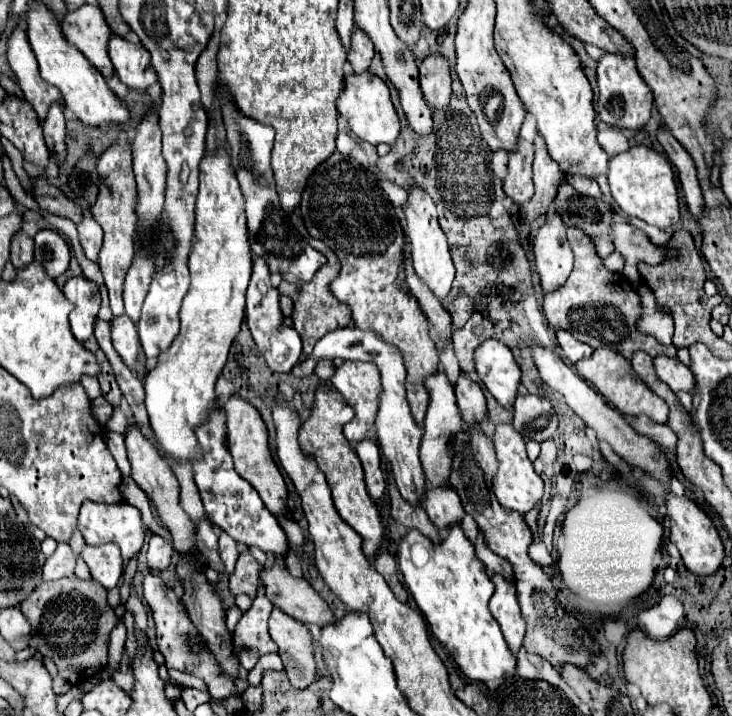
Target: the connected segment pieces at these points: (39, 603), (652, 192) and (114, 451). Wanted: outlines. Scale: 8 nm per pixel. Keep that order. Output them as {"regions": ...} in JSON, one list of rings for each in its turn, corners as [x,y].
{"regions":[[[[65,577],[59,581],[41,581],[21,603],[21,611],[31,625],[29,647],[43,649],[43,653],[53,659],[59,675],[67,683],[75,683],[75,679],[91,679],[107,667],[107,643],[111,629],[117,625],[117,615],[107,603],[107,591],[93,579],[83,581],[77,577]]],[[[645,145],[631,147],[609,161],[609,187],[611,195],[621,211],[631,217],[639,217],[645,223],[667,229],[679,221],[679,195],[675,185],[675,173],[671,163]]],[[[107,433],[107,441],[105,443],[107,443],[113,459],[117,461],[117,467],[119,467],[123,479],[129,479],[131,477],[131,465],[127,461],[127,451],[125,451],[125,439],[123,439],[123,435],[119,435],[119,433]]]]}

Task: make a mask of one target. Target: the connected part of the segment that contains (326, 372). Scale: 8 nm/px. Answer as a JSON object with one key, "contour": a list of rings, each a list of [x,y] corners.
{"contour":[[[321,359],[321,361],[315,365],[315,375],[321,377],[321,379],[331,379],[333,371],[335,371],[335,365],[333,365],[333,361],[329,361],[329,359]]]}

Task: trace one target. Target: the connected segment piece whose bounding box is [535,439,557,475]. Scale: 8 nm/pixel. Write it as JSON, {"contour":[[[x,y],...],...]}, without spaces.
{"contour":[[[547,439],[541,443],[541,453],[535,461],[535,471],[541,475],[543,473],[543,465],[549,465],[549,463],[555,463],[557,459],[557,447],[553,443],[553,439]]]}

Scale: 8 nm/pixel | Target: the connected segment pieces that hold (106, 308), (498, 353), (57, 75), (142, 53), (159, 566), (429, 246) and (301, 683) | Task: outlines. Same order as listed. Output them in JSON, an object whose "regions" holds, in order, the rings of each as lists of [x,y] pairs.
{"regions":[[[[104,285],[98,287],[100,290],[102,302],[97,317],[101,320],[109,322],[113,318],[113,315],[109,305],[108,292]]],[[[495,339],[481,343],[475,349],[475,367],[483,385],[497,399],[497,403],[503,407],[513,405],[521,383],[521,369],[509,347]]],[[[37,1],[31,5],[31,11],[29,11],[27,37],[35,51],[35,57],[39,61],[41,77],[61,91],[65,107],[71,109],[85,125],[113,127],[113,125],[125,125],[131,121],[131,113],[129,113],[125,101],[121,101],[107,87],[105,77],[79,53],[79,49],[75,49],[73,45],[69,45],[65,41],[61,27],[55,21],[55,17],[51,15],[51,11]]],[[[113,35],[109,41],[109,57],[121,83],[125,83],[129,89],[147,91],[147,87],[157,83],[157,75],[151,65],[147,77],[147,63],[151,55],[147,55],[147,49],[143,45],[133,45],[127,39]]],[[[153,535],[147,545],[147,565],[153,571],[165,571],[173,557],[173,545],[167,543],[163,537]]],[[[413,189],[413,191],[409,191],[405,215],[407,215],[407,235],[409,235],[411,245],[413,245],[413,251],[411,251],[413,269],[415,269],[417,277],[433,291],[433,295],[439,301],[445,301],[449,291],[451,291],[451,283],[453,283],[453,277],[455,277],[455,267],[453,267],[453,261],[451,261],[451,255],[449,255],[445,233],[441,231],[441,227],[437,223],[435,203],[423,191]]],[[[273,607],[269,617],[269,635],[279,647],[279,657],[291,685],[297,689],[311,685],[317,679],[317,667],[313,661],[311,633],[307,625],[291,619],[291,615],[279,607]]]]}

